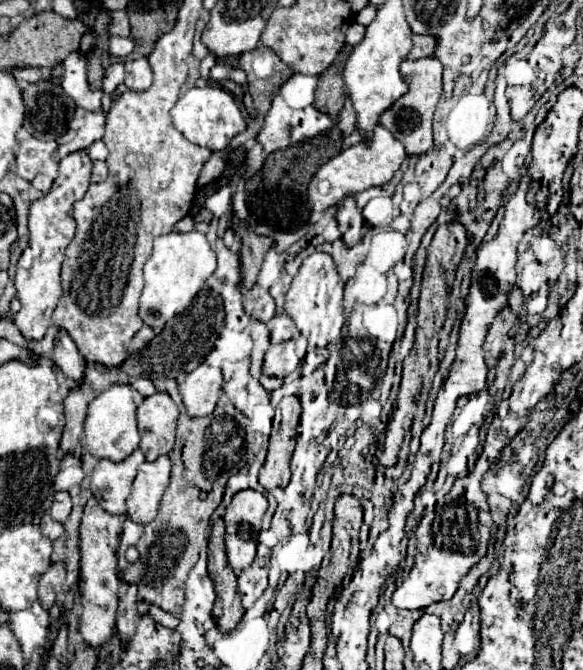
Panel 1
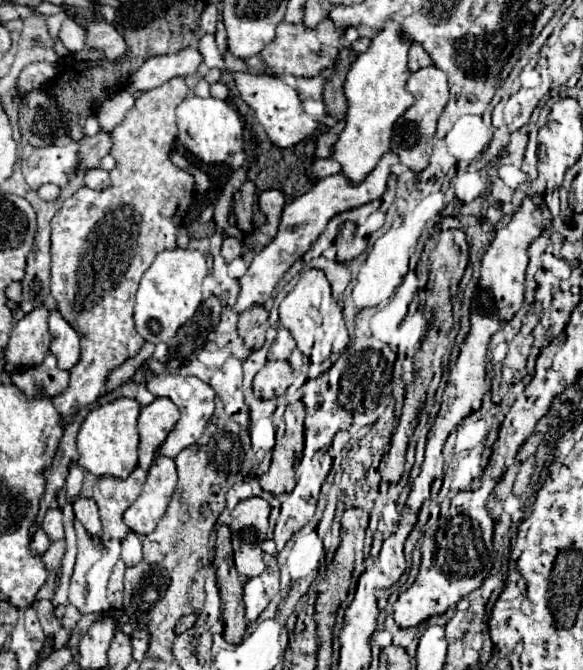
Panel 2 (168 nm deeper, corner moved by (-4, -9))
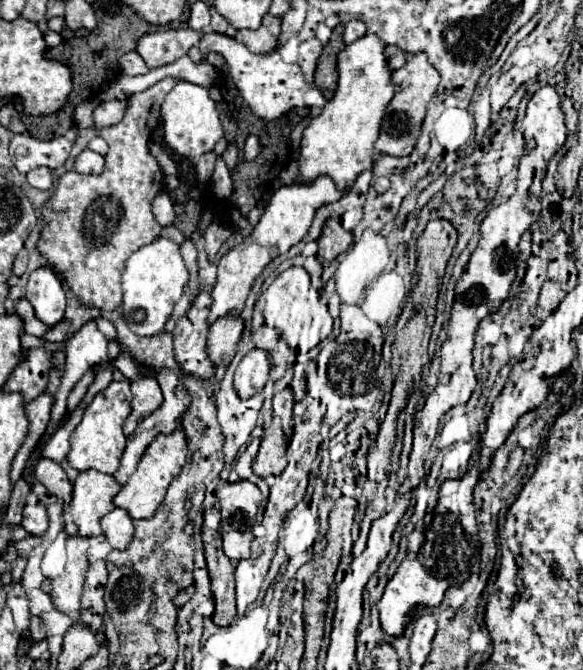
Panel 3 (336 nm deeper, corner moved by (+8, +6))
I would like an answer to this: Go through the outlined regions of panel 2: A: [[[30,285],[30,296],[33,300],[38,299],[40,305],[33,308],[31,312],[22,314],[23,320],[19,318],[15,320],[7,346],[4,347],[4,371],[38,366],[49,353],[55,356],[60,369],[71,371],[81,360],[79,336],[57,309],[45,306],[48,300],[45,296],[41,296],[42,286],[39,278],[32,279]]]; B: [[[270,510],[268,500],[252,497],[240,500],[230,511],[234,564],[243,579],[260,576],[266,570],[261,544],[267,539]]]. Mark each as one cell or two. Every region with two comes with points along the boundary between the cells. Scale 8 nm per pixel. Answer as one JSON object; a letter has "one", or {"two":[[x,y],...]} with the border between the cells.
{"A":{"two":[[51,308],[47,319],[50,334],[50,352]]},"B":"one"}

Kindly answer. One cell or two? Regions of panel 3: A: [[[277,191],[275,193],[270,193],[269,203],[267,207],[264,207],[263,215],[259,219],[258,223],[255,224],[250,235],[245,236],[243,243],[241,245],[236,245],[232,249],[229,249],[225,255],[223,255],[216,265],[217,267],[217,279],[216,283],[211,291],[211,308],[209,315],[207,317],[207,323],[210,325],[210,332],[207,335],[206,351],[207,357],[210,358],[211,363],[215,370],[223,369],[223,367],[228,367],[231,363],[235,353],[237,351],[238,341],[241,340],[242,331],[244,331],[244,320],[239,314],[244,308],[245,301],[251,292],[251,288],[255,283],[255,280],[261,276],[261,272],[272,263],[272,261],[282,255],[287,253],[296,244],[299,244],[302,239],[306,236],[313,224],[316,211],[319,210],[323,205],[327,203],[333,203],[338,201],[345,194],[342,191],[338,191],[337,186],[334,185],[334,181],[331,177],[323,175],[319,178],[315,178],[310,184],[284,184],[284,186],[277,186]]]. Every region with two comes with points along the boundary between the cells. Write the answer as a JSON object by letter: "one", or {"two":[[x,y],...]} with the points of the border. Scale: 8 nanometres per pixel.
{"A":{"two":[[238,316],[222,316],[210,326]]}}

